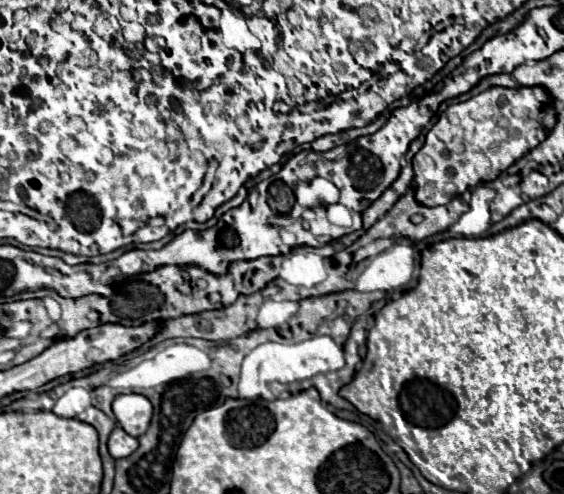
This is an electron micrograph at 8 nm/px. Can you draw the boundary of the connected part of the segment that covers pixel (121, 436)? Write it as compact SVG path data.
M116 426L108 440L108 452L112 458L126 458L138 448L138 440L130 434L126 434L120 426Z

